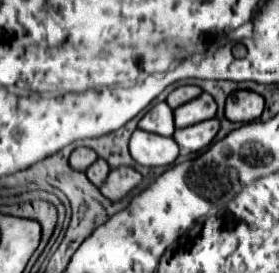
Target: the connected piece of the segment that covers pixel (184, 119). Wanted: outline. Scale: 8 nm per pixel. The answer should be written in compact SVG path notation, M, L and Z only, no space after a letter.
M201 93L191 103L185 103L183 107L175 109L175 127L189 127L195 123L201 123L205 119L215 117L217 103L209 93Z

